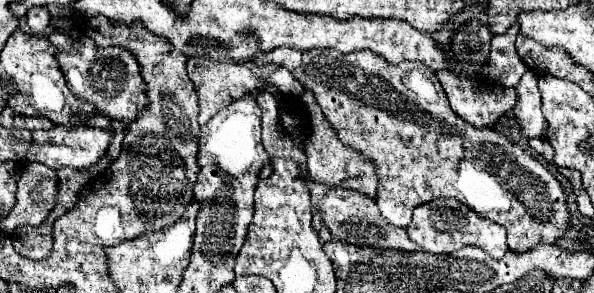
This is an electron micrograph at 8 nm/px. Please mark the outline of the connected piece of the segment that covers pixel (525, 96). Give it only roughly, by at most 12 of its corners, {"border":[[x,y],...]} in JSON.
{"border":[[528,70],[516,84],[512,108],[524,138],[548,128],[540,110],[538,76]]}

